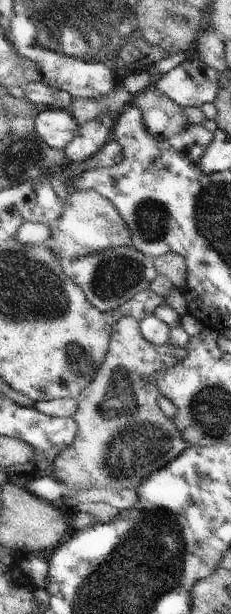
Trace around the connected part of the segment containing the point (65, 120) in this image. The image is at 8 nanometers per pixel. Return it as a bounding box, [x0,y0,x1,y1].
[35,108,77,149]

